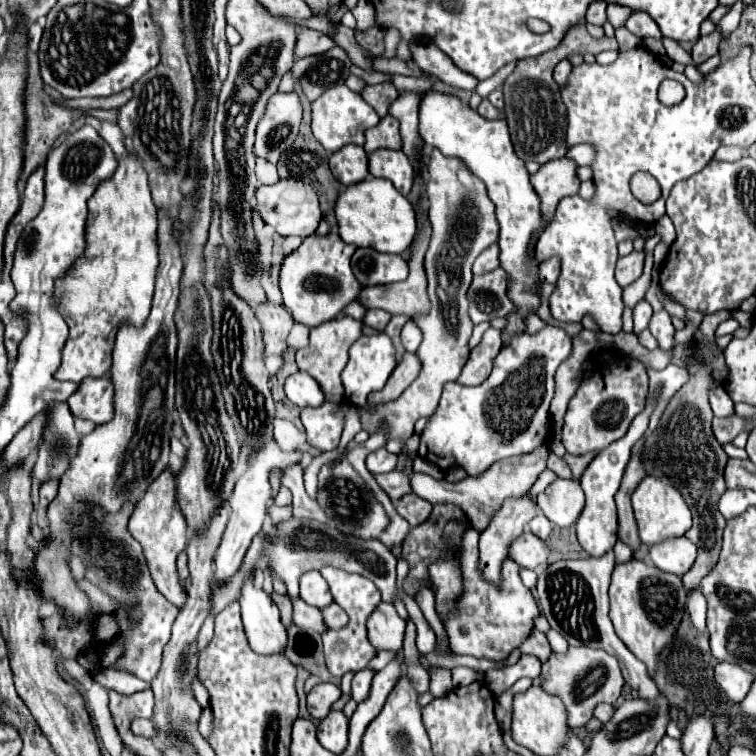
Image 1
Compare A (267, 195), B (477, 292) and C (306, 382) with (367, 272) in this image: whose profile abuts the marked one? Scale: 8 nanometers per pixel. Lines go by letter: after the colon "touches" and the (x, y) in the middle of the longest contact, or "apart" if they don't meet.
A: apart
B: apart
C: apart

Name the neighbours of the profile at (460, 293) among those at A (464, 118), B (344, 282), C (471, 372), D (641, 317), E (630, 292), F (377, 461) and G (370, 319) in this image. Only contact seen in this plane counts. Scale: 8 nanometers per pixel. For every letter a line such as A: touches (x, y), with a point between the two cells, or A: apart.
A: touches (480, 179)
B: apart
C: touches (463, 365)
D: apart
E: apart
F: touches (397, 461)
G: apart

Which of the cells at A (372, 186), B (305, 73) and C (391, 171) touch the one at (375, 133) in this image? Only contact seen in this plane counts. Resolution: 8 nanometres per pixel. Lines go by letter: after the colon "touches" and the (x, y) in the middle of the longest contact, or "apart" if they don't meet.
A: apart
B: apart
C: touches (385, 148)

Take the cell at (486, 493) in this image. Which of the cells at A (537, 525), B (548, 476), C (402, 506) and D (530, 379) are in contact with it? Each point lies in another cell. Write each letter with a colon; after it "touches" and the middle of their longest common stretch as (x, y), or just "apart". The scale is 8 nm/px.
A: apart
B: touches (536, 480)
C: touches (422, 498)
D: touches (508, 457)

